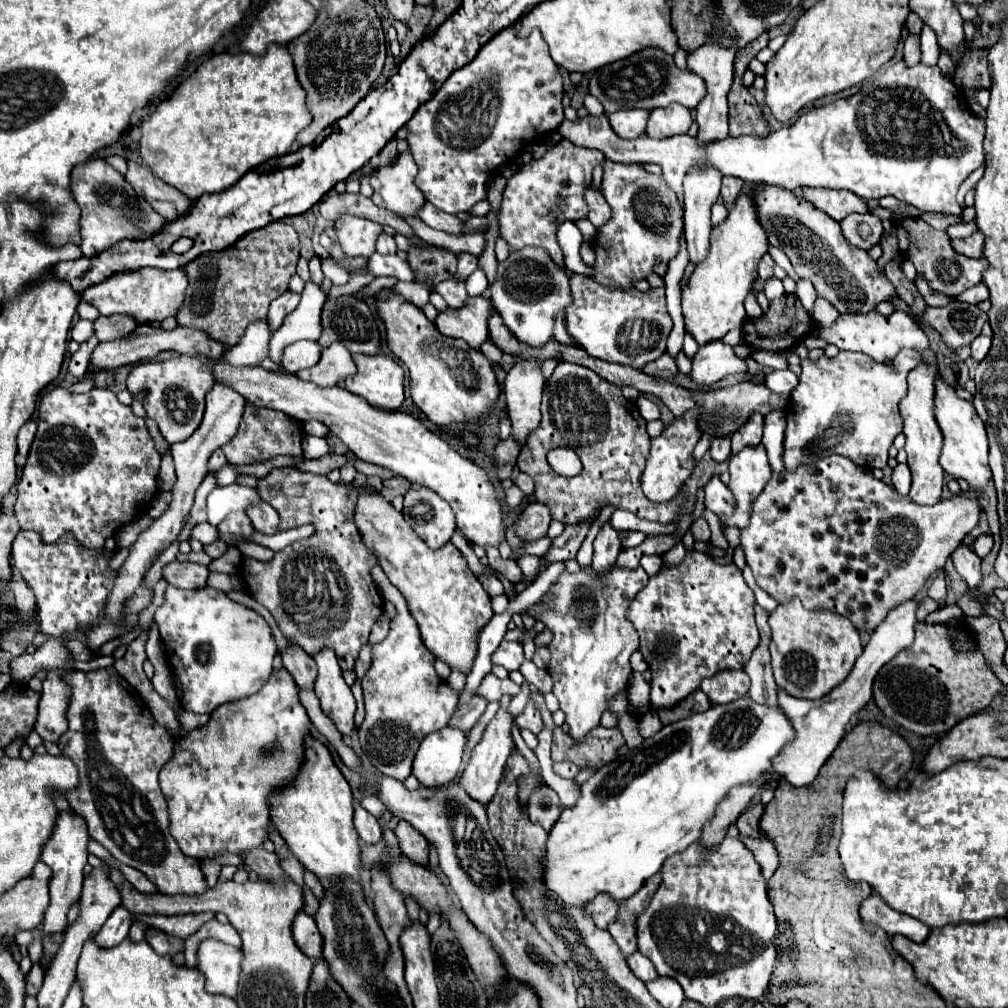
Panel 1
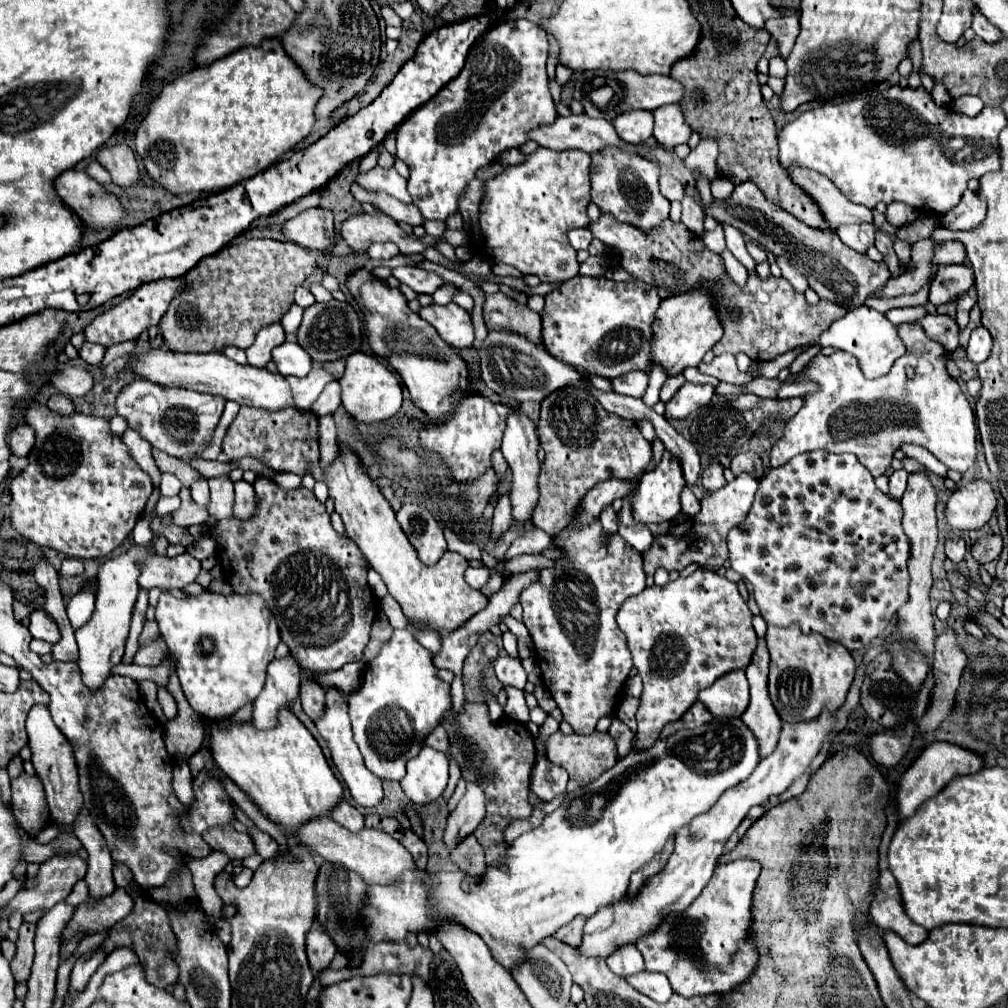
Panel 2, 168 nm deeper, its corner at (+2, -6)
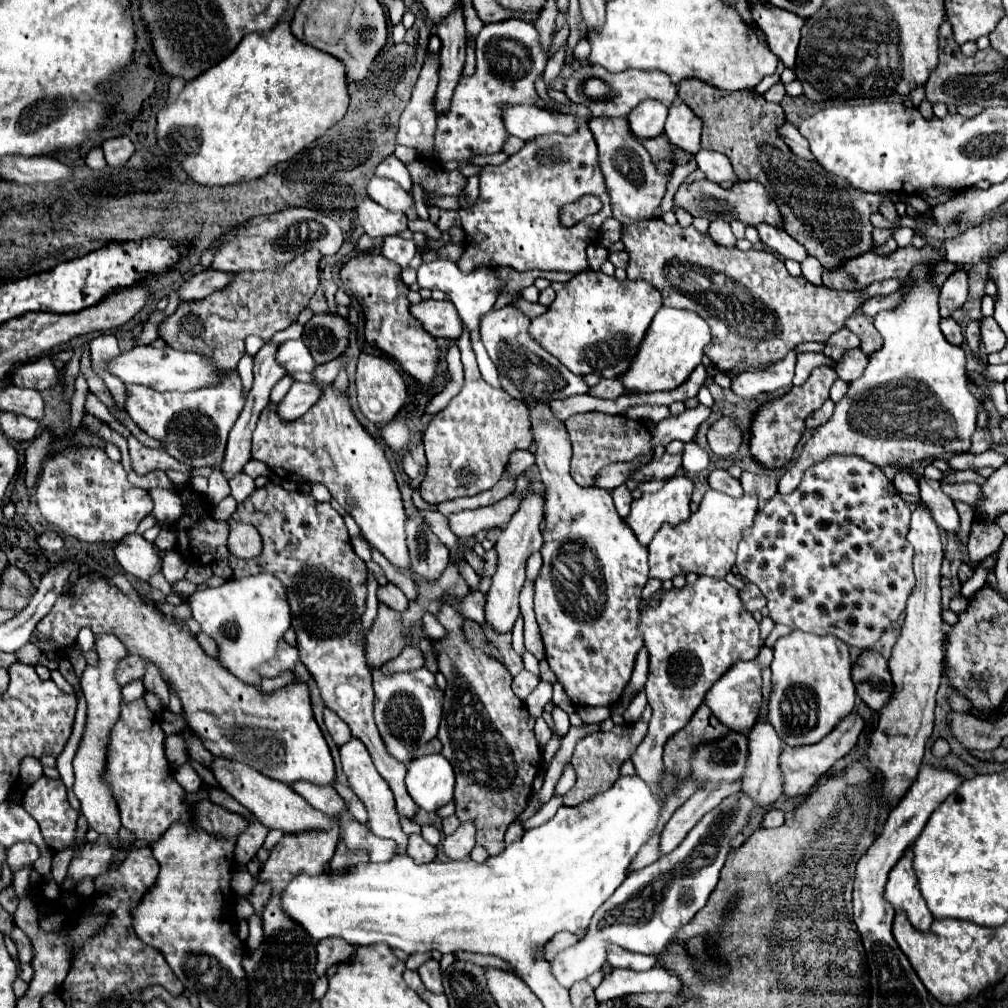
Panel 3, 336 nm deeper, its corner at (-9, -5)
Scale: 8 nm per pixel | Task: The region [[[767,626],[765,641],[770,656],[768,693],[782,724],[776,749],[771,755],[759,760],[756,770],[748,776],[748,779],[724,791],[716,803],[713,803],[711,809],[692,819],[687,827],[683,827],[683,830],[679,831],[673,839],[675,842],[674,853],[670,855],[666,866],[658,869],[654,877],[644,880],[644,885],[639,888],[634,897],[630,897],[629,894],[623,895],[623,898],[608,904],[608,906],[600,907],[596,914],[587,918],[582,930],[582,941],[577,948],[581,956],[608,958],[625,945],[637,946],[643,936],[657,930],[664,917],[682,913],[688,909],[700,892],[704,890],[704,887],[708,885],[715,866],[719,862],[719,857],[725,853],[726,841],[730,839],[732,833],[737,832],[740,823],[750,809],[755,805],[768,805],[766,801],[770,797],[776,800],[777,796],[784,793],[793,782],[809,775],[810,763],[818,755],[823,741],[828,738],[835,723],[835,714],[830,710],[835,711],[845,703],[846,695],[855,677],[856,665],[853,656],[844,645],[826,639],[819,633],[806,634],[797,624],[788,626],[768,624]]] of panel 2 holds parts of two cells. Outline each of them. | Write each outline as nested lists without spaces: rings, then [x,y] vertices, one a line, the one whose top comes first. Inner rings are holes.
[[[768,624],[765,641],[770,656],[768,693],[781,724],[805,723],[825,709],[842,707],[853,683],[856,665],[844,645],[819,633],[806,634],[797,624]]]
[[[825,709],[817,718],[805,723],[783,724],[776,749],[771,755],[759,760],[756,770],[748,779],[724,791],[711,809],[692,819],[674,837],[674,853],[670,855],[665,867],[658,869],[654,877],[644,880],[644,885],[634,897],[623,895],[623,898],[600,907],[596,914],[587,918],[582,930],[582,941],[577,948],[579,954],[587,958],[608,958],[625,945],[637,946],[643,936],[657,930],[664,917],[688,909],[708,885],[719,857],[725,853],[726,841],[732,833],[737,832],[750,809],[755,805],[768,805],[766,801],[770,797],[776,800],[793,782],[809,775],[810,763],[818,755],[834,723],[835,714]]]

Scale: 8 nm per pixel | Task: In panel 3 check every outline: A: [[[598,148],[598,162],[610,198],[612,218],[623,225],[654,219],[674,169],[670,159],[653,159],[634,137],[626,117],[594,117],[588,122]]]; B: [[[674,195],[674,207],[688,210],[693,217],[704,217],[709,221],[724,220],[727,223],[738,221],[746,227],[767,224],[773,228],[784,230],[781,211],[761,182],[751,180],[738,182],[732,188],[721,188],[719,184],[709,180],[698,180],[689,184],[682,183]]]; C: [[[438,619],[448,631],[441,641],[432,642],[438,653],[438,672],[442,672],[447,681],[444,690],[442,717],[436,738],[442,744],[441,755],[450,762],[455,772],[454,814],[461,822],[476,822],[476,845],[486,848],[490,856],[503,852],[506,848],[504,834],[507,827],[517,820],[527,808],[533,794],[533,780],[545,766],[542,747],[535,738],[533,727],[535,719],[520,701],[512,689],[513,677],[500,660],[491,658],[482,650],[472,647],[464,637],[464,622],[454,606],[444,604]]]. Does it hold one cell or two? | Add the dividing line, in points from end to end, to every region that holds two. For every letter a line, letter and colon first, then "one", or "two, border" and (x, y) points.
A: one
B: one
C: one

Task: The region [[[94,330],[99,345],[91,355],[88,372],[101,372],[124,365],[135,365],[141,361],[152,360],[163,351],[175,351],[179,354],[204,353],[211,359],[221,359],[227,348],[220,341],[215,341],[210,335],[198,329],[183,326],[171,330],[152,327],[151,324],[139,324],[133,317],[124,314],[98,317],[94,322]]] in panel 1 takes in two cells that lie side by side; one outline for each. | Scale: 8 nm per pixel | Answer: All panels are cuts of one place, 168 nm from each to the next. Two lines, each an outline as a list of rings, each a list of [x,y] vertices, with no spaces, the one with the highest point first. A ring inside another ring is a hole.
[[[124,314],[100,316],[94,322],[95,336],[99,343],[122,339],[139,325],[133,317]]]
[[[139,324],[134,331],[122,339],[99,343],[91,355],[88,372],[101,372],[124,365],[135,365],[141,361],[152,360],[163,351],[175,351],[179,354],[204,353],[211,359],[221,359],[226,348],[223,343],[215,341],[210,335],[198,329],[178,326],[176,329],[167,330],[162,327],[152,327],[151,324]]]

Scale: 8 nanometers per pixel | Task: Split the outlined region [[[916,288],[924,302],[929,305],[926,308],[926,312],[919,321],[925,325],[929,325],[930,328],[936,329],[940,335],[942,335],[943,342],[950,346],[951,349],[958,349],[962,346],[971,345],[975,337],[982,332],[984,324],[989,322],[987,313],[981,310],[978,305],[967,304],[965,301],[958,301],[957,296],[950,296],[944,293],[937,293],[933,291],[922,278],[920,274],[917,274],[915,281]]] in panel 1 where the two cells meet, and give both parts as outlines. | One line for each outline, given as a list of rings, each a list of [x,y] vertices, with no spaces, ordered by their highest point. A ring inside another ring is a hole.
[[[917,274],[915,285],[920,295],[922,295],[924,302],[930,307],[942,307],[943,305],[949,304],[949,302],[957,300],[957,296],[950,296],[933,291],[929,287],[928,282],[925,281],[925,278],[922,278],[920,274]]]
[[[954,300],[942,307],[928,306],[919,321],[936,329],[942,335],[943,342],[956,350],[971,345],[989,318],[978,305]]]

